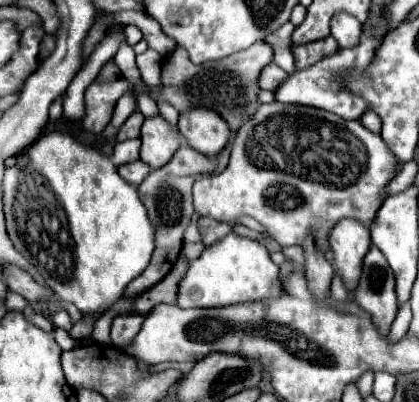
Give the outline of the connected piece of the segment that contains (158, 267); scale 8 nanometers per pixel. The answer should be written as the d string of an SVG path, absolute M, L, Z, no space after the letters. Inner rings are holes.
M181 145L177 149L177 153L173 155L173 159L165 167L151 171L147 175L147 179L139 185L139 197L141 197L143 205L147 207L151 223L155 225L155 251L153 251L149 267L137 279L133 279L129 283L125 297L135 297L135 295L143 293L145 289L153 287L159 279L163 279L173 269L173 265L181 253L181 247L183 247L183 233L193 217L191 187L201 175L221 173L227 167L227 159L229 159L229 151L223 151L221 155L215 155L215 157L205 157L205 155L197 153L195 149L191 149L189 145Z

